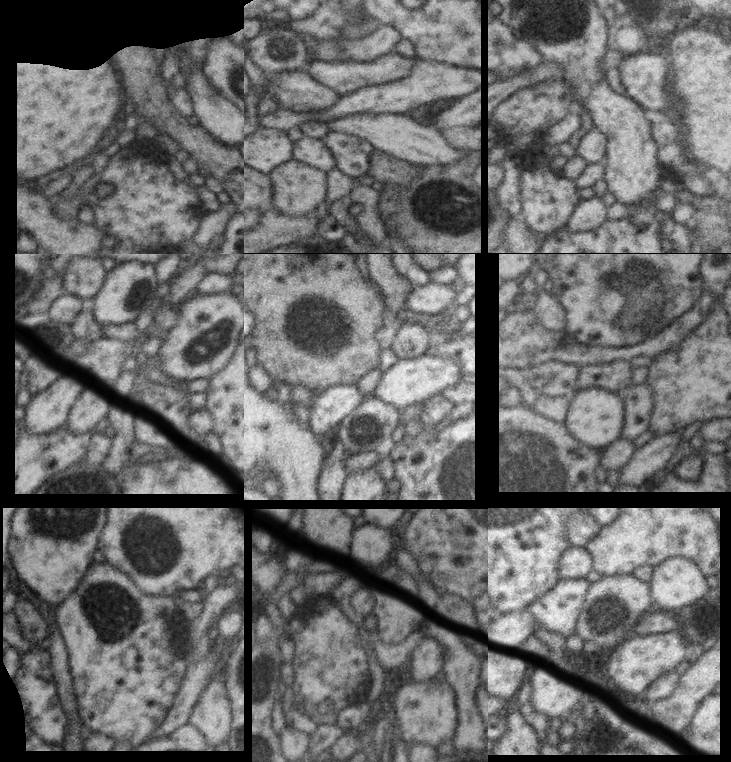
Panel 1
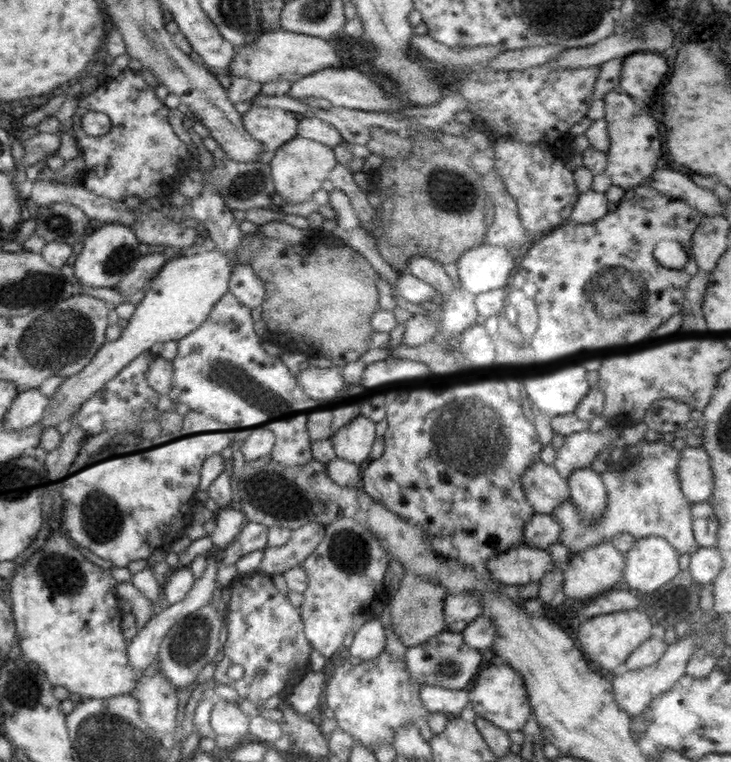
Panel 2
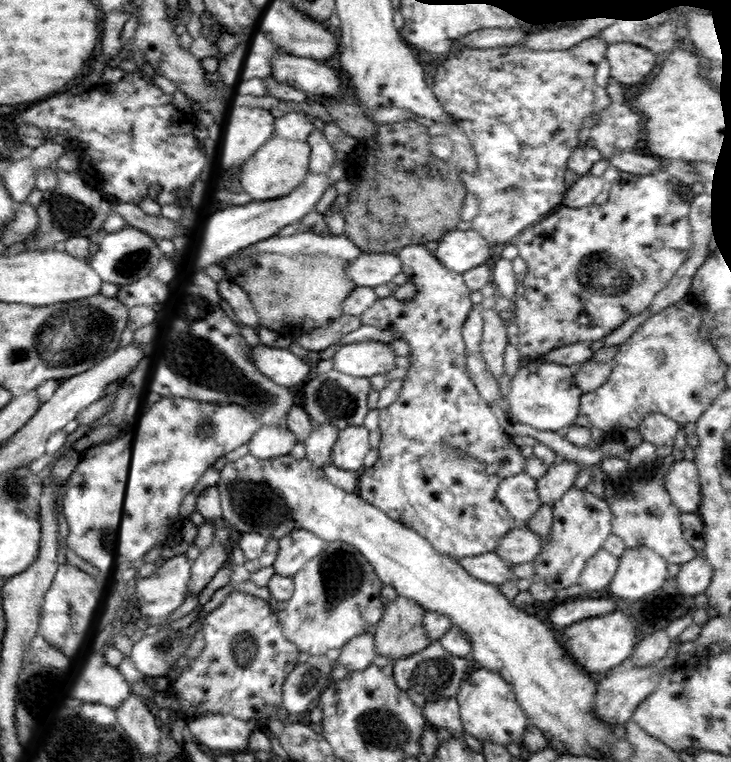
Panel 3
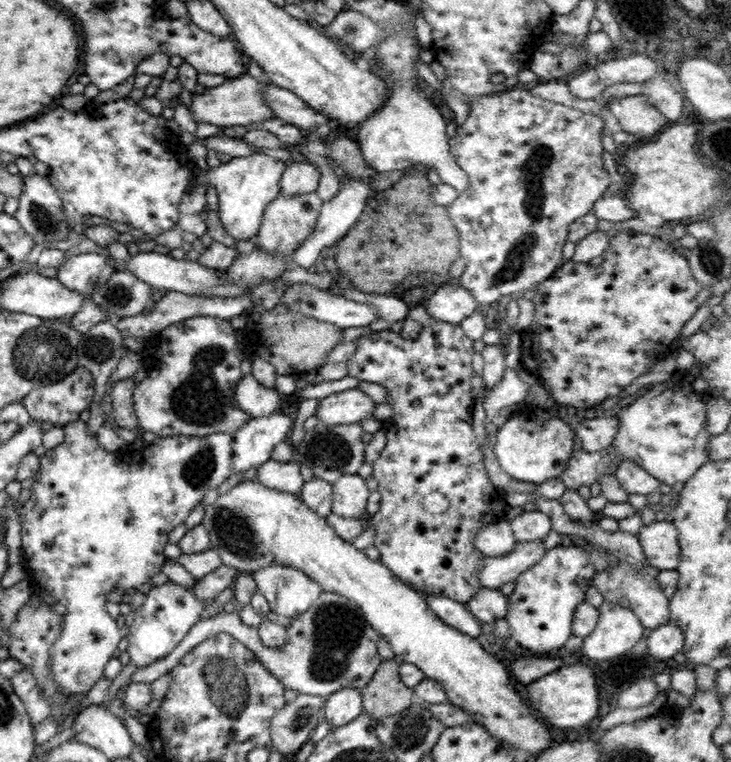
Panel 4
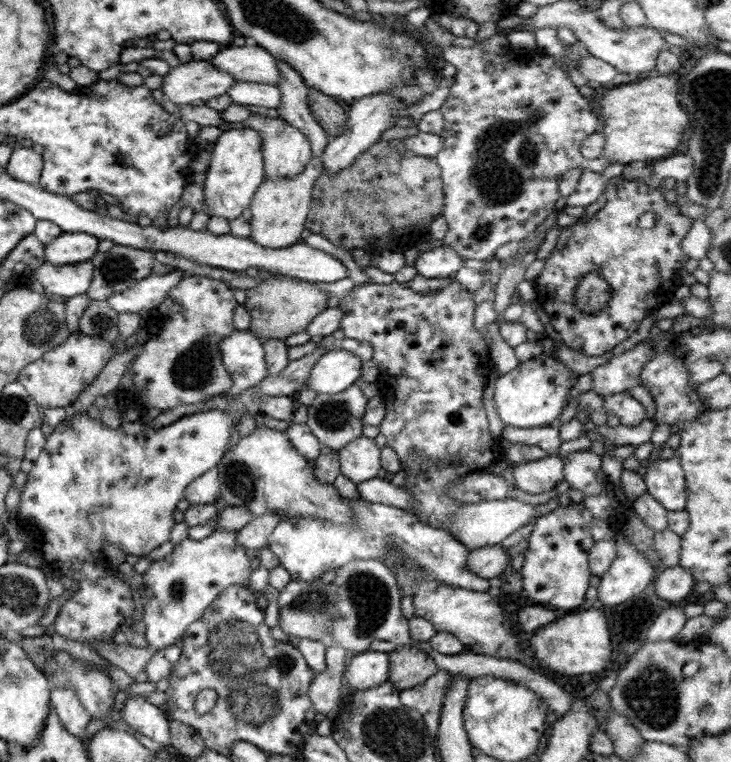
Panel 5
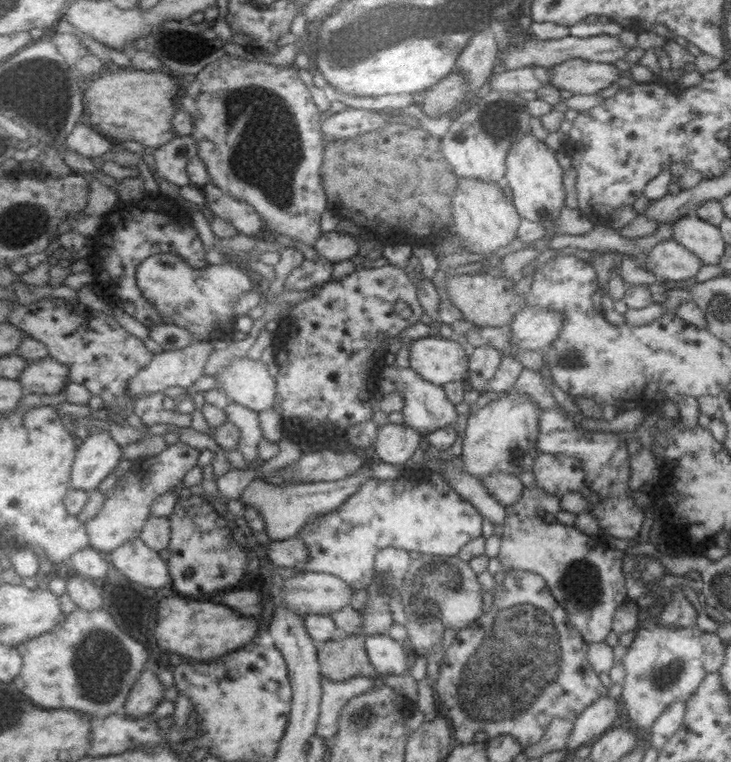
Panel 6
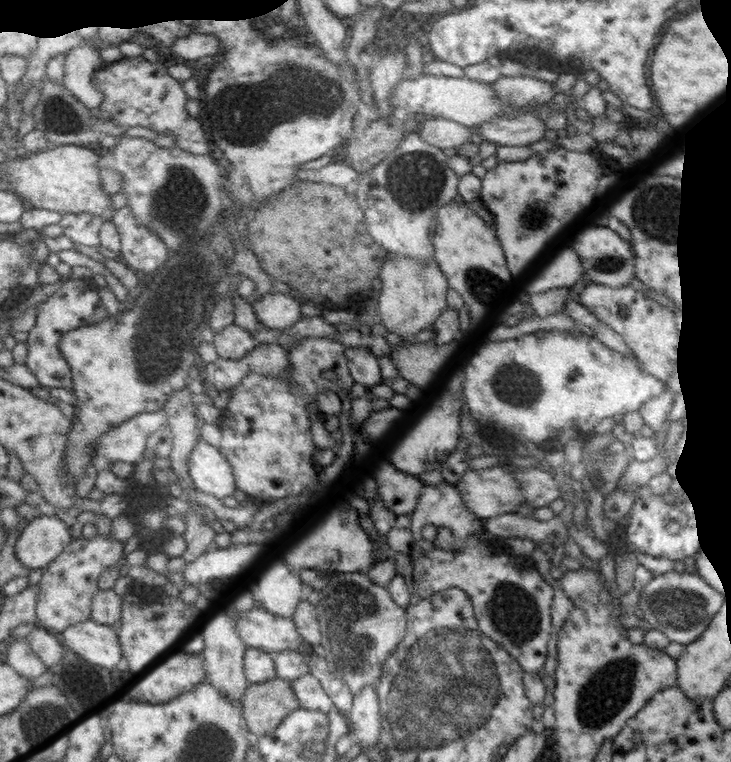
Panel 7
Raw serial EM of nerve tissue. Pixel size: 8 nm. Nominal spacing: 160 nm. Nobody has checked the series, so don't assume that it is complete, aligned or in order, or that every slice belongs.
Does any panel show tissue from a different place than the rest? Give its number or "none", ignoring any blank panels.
none

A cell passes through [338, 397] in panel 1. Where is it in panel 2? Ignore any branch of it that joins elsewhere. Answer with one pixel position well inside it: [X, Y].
[320, 385]

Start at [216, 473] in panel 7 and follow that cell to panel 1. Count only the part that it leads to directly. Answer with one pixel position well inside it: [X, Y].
[596, 417]

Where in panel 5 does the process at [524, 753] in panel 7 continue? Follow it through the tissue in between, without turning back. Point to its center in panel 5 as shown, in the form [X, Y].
[151, 722]

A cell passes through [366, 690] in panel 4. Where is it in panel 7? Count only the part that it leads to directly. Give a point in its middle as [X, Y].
[265, 705]

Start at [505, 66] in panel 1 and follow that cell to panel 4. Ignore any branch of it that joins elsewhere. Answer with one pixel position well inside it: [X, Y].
[477, 30]

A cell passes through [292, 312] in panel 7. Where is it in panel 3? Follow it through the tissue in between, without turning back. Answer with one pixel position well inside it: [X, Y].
[462, 249]

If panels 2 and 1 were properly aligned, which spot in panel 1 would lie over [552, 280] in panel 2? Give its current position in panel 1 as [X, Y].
[567, 268]

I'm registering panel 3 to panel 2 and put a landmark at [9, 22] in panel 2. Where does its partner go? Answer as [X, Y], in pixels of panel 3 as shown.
[18, 22]

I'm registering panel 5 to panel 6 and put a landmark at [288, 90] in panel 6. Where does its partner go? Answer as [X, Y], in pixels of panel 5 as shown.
[469, 108]

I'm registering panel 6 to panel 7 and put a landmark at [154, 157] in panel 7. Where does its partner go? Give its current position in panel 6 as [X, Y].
[250, 94]

